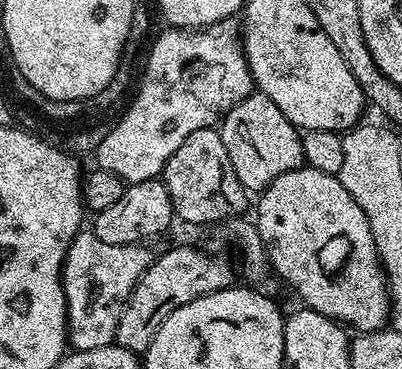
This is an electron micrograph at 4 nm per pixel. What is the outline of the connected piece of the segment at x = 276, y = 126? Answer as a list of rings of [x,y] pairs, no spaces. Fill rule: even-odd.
[[[254,91],[231,107],[219,125],[223,147],[227,147],[227,159],[239,175],[239,183],[250,194],[260,194],[279,175],[298,168],[302,164],[301,133],[290,123],[287,115],[267,99],[260,91]]]

